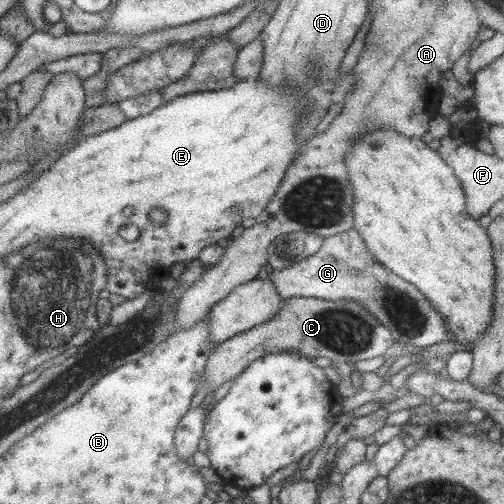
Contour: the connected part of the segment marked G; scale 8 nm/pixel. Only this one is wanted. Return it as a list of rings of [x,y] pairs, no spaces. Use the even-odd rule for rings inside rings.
[[[352,228],[346,232],[326,237],[320,250],[312,256],[297,262],[296,264],[282,269],[271,269],[269,278],[276,286],[276,292],[280,298],[289,299],[292,297],[312,297],[331,301],[354,301],[364,305],[372,315],[378,317],[384,326],[390,329],[396,342],[412,344],[426,348],[438,342],[450,339],[447,334],[444,317],[436,312],[436,307],[428,301],[428,297],[420,292],[413,284],[406,282],[392,270],[382,266],[376,256],[368,250],[358,230]]]

